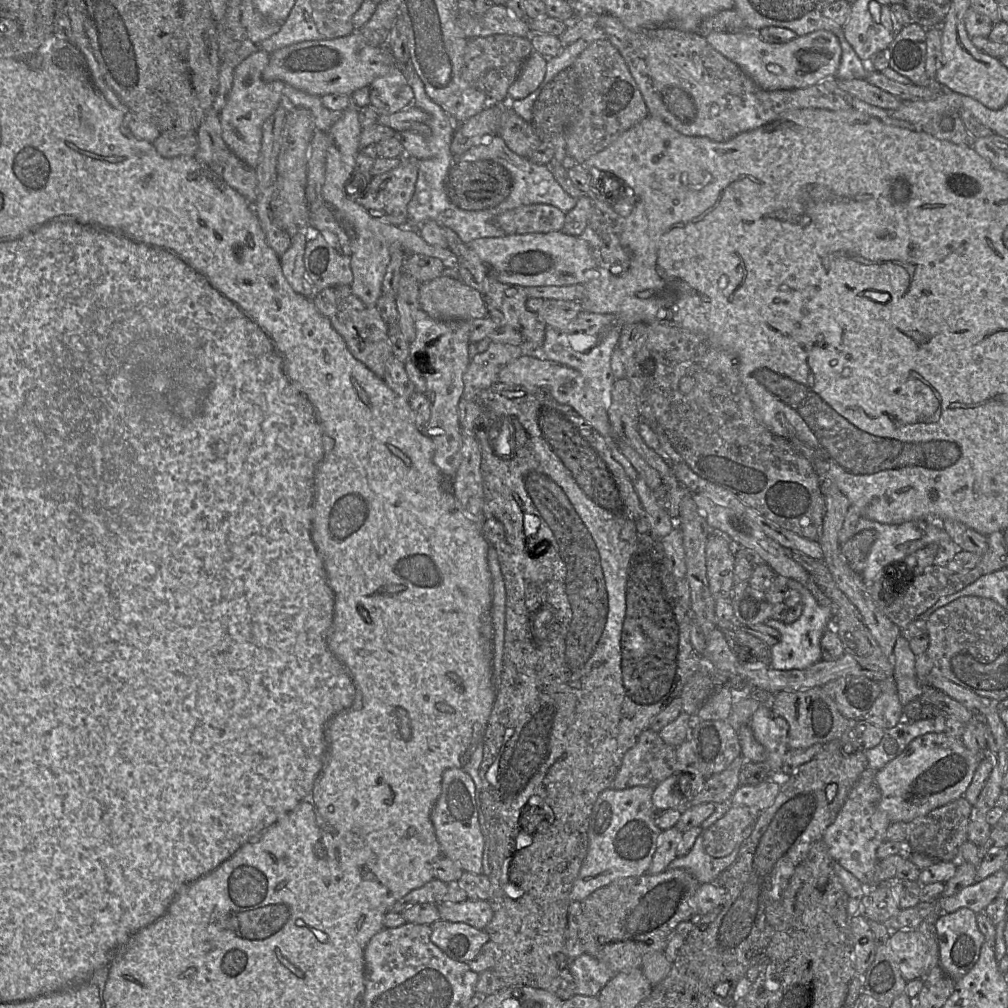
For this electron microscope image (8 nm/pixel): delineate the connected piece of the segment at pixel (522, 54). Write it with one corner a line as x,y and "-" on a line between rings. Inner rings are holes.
495,34
468,39
464,52
463,79
483,92
490,102
503,103
509,99
508,89
518,78
521,69
534,52
530,36

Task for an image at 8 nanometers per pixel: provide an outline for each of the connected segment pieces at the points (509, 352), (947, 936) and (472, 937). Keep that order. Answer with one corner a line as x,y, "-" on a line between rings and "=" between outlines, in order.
491,342
487,349
473,357
463,376
463,399
476,401
479,393
499,382
499,373
508,363
524,354
522,345
=
960,908
942,914
935,923
941,967
957,980
977,963
985,936
980,931
976,913
=
438,920
432,926
431,941
453,960
469,963
488,942
485,930
461,922

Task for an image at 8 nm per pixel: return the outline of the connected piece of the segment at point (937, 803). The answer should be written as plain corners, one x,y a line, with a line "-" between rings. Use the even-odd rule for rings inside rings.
945,732
915,738
875,774
881,793
880,809
891,822
910,824
916,818
963,797
986,754
968,750
961,739
950,737

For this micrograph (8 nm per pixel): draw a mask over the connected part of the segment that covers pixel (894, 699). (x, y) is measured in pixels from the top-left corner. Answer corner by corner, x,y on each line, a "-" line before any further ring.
881,692
864,720
885,731
903,720
902,708
898,693

